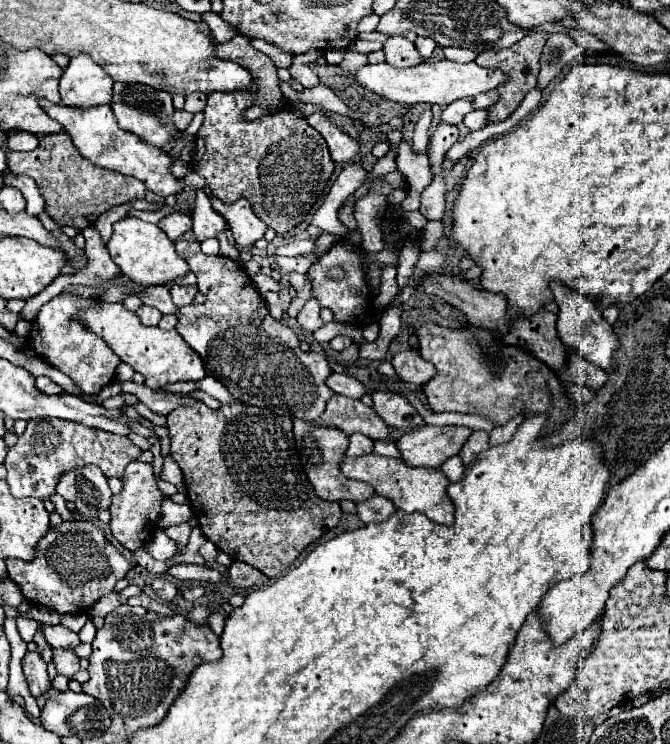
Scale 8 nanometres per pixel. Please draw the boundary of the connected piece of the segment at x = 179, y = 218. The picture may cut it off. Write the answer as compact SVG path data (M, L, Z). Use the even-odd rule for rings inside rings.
M173 212L165 218L159 220L159 228L171 238L171 240L177 240L181 234L185 234L187 230L191 230L193 222L191 222L191 216L183 214L183 212Z

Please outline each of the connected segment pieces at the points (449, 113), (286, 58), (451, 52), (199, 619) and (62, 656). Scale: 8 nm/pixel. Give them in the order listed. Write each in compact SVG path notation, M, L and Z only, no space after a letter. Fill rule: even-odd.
M461 98L461 100L457 100L457 102L451 102L451 104L443 110L441 120L447 122L447 124L461 124L461 122L463 122L463 116L465 116L467 112L471 112L471 110L473 110L471 98Z
M251 38L251 44L253 44L253 48L267 54L277 68L289 68L291 66L291 60L293 60L291 52L285 52L285 50L277 48L277 46L273 46L273 44L265 42L265 40L259 40L259 38Z
M445 46L443 48L443 54L447 60L453 60L453 62L473 62L477 58L477 54L473 50L465 50L465 48L455 48L455 46Z
M195 606L191 612L189 612L189 620L193 620L193 622L197 622L197 624L205 624L205 620L207 620L207 616L211 614L211 610L207 608L207 606Z
M53 648L53 664L57 668L57 674L63 674L67 678L71 678L79 670L79 658L71 650Z

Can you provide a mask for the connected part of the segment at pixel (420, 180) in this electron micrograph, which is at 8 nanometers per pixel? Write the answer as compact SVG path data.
M401 140L399 144L399 154L397 154L397 170L403 172L403 176L407 178L409 190L407 190L407 198L401 204L401 208L405 212L409 210L419 210L419 196L421 192L431 184L433 176L429 170L429 160L427 156L417 156L411 150L411 144L407 140Z

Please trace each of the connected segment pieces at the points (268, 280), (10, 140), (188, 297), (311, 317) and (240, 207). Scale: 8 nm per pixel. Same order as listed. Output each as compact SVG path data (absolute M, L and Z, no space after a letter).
M257 274L253 276L253 286L257 286L257 290L263 294L263 292L279 292L283 288L281 282L273 280L271 276L265 276L265 274Z
M13 132L6 138L7 148L13 152L29 152L39 146L39 138L27 132Z
M177 284L171 286L171 300L173 300L173 304L177 308L191 304L193 298L195 298L195 294L197 294L195 286L177 286Z
M309 298L309 302L303 306L303 310L301 310L299 316L297 316L299 326L301 326L303 330L307 330L307 332L313 332L313 330L321 328L323 322L321 322L321 318L319 318L319 310L321 310L319 302L317 302L315 298Z
M213 198L211 202L213 202L213 208L229 222L235 244L253 246L259 238L265 236L267 226L253 214L251 204L245 198L237 200L237 202L229 204L229 206L225 202L217 200L217 198Z

